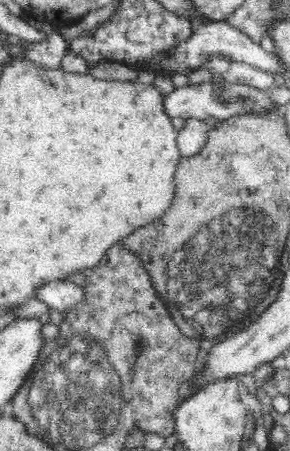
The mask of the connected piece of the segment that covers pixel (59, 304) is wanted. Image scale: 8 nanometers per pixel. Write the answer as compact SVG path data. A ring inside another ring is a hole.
M70 280L40 282L34 290L34 298L58 311L72 310L74 304L84 300L84 291L80 285Z

